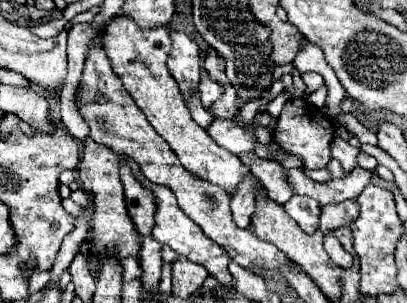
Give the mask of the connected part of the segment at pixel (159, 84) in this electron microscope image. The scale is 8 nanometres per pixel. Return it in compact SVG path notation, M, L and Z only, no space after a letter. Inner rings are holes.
M113 16L105 26L101 42L105 54L111 60L113 72L121 78L125 90L133 96L135 104L145 112L149 124L157 130L159 136L165 138L165 142L177 154L179 162L189 172L193 172L193 176L217 184L219 188L225 188L229 196L233 196L241 180L245 180L245 176L251 176L251 170L235 154L217 146L213 138L191 118L185 100L181 100L177 82L173 80L173 76L169 76L169 70L165 66L171 48L169 28L141 30L137 28L137 24L133 24L133 20L125 20L125 16Z

